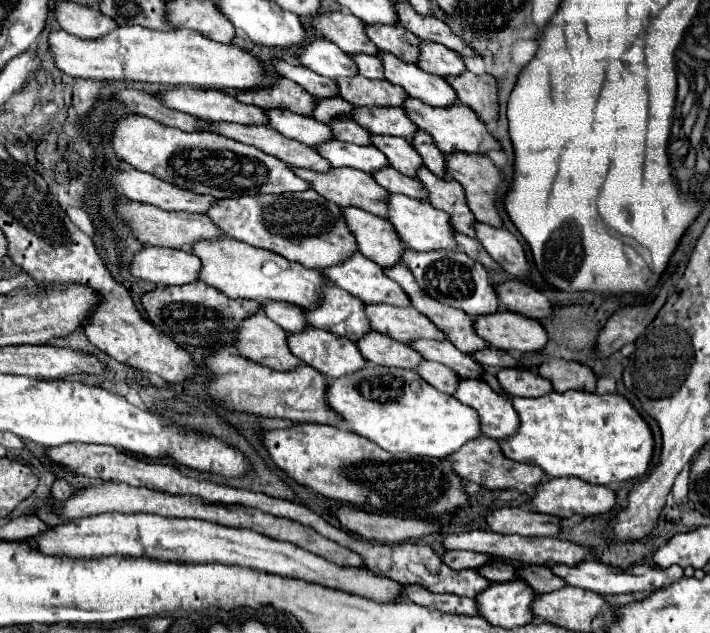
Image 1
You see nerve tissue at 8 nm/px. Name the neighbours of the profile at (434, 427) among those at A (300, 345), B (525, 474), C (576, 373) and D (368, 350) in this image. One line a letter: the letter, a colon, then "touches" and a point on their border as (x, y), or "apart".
A: touches (349, 374)
B: touches (462, 445)
C: apart
D: touches (390, 366)

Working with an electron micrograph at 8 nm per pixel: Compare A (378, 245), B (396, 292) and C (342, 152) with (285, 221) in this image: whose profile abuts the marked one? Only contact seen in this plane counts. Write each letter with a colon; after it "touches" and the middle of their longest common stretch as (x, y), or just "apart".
A: touches (351, 229)
B: touches (341, 263)
C: apart

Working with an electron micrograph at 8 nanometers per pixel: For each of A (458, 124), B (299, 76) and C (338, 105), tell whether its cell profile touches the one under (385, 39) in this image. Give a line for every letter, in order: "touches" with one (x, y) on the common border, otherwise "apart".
A: apart
B: apart
C: apart

